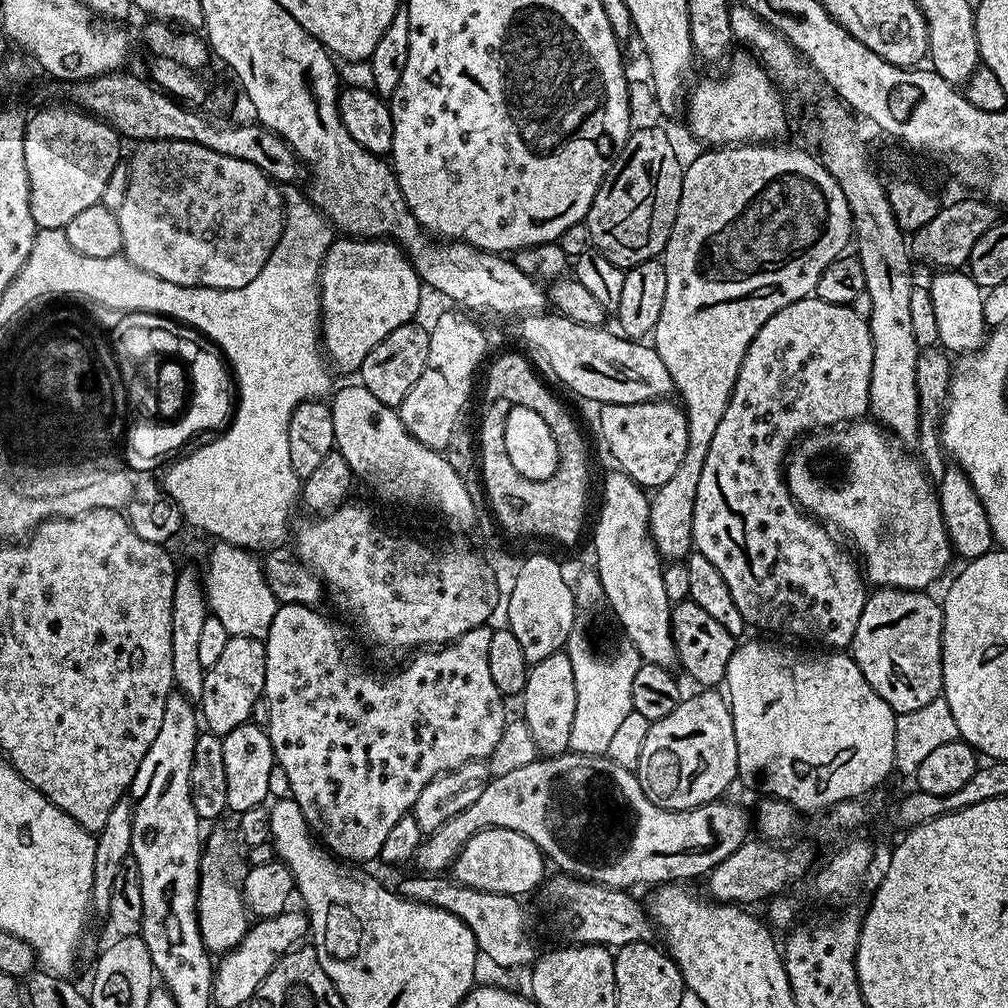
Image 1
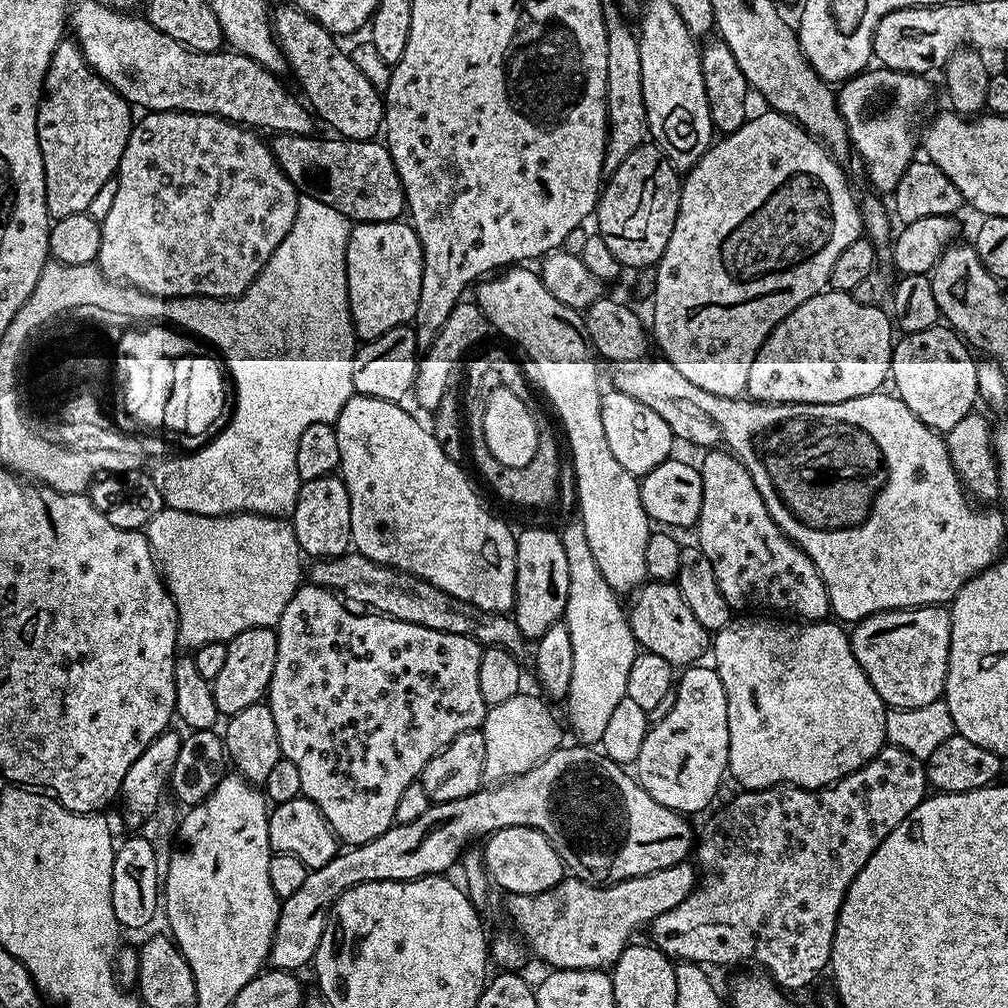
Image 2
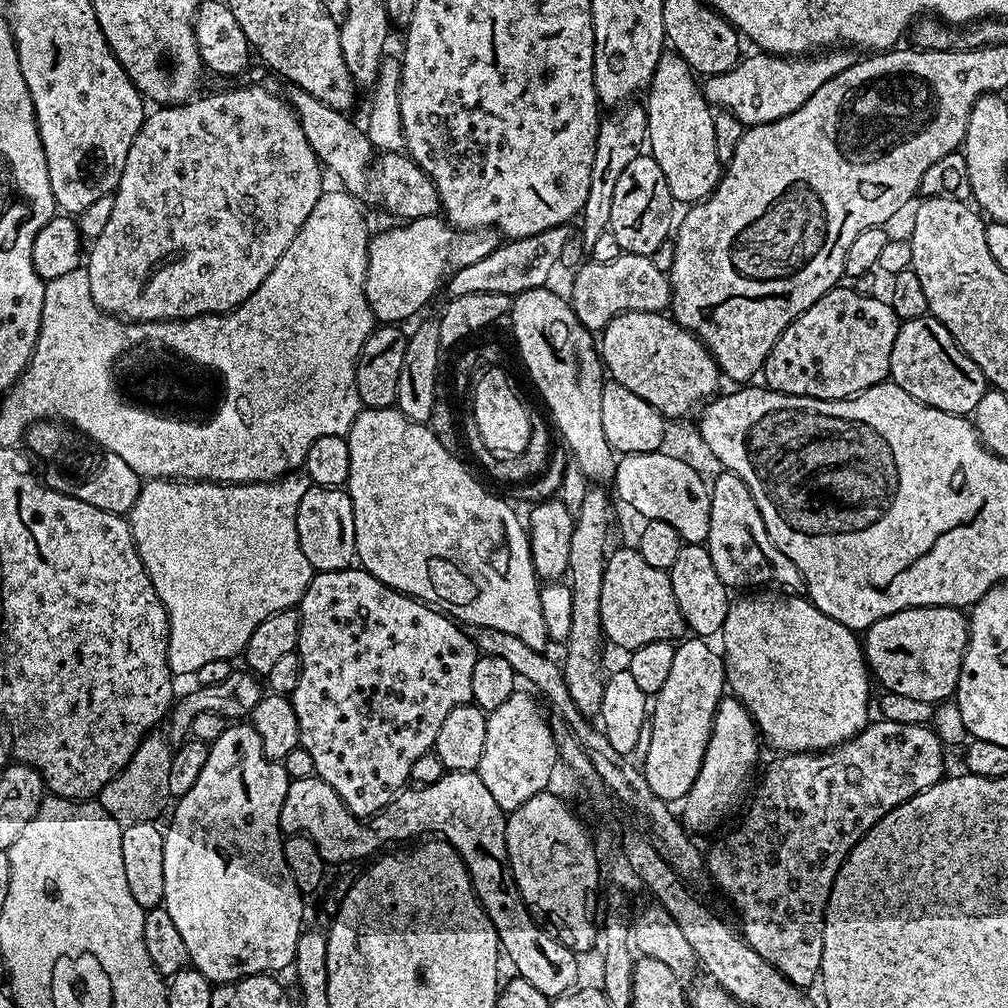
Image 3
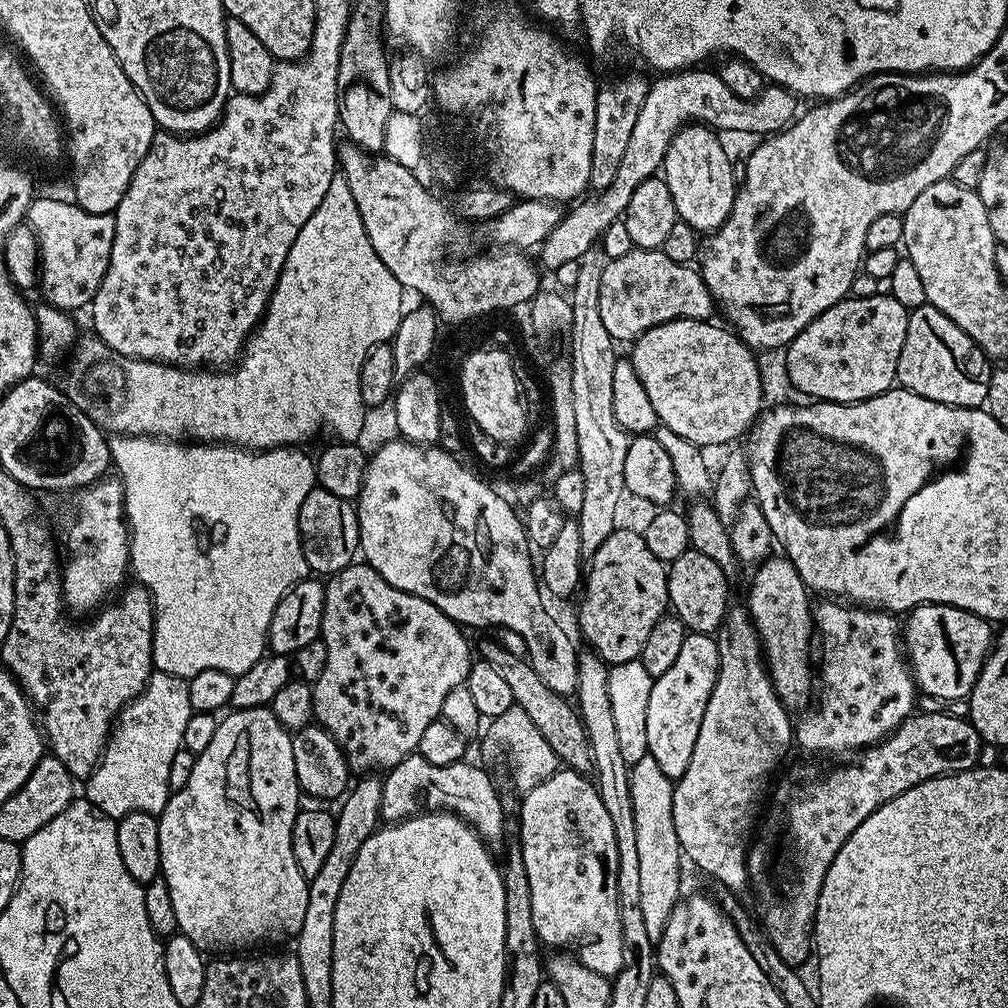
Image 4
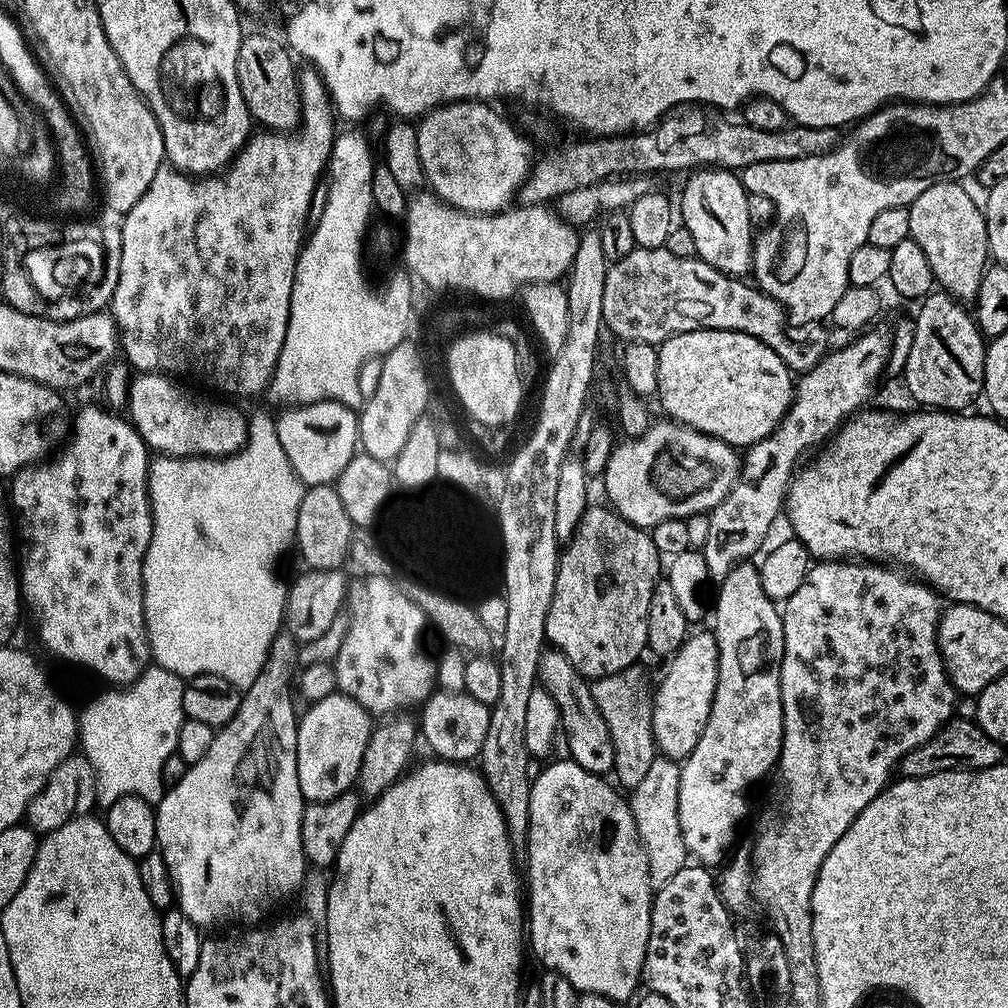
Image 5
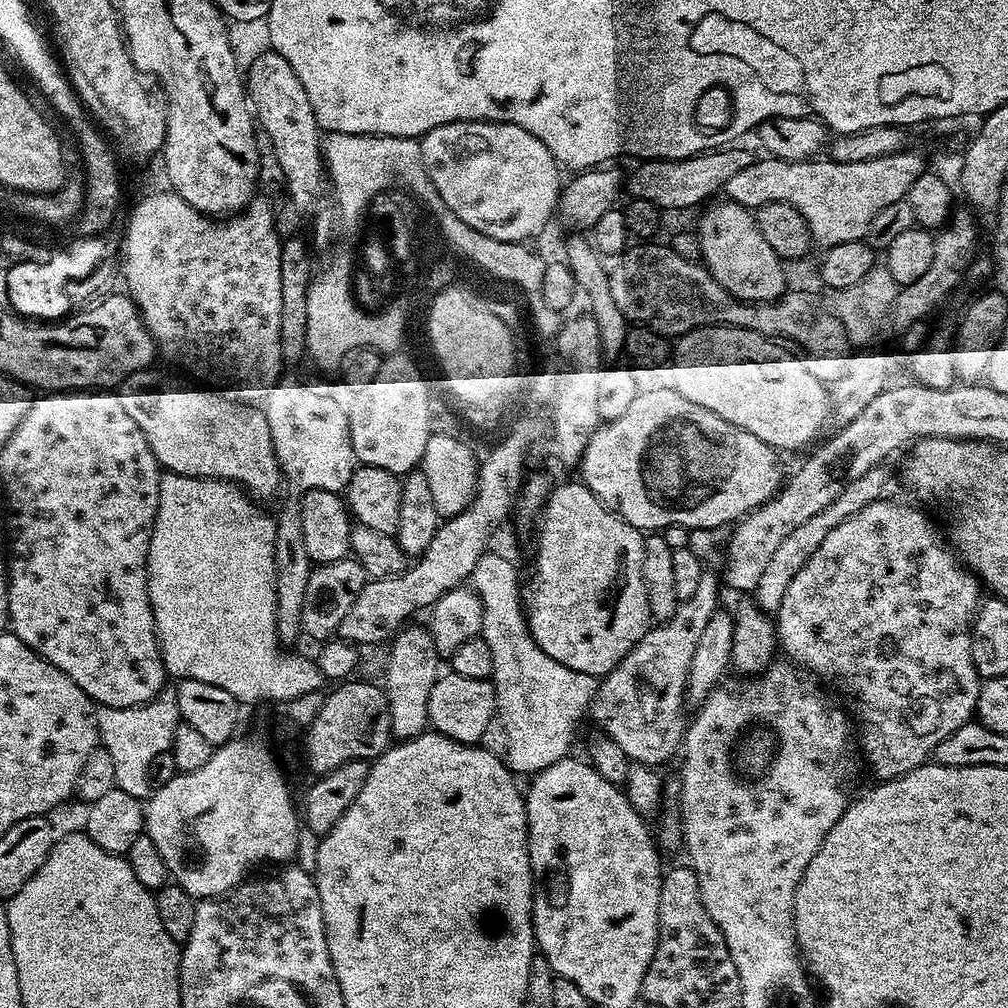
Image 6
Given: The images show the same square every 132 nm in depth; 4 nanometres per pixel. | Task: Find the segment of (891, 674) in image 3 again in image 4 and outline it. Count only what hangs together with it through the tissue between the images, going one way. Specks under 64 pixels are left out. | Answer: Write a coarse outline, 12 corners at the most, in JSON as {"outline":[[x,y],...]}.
{"outline":[[949,604],[907,613],[917,689],[971,696],[994,643],[978,614]]}

